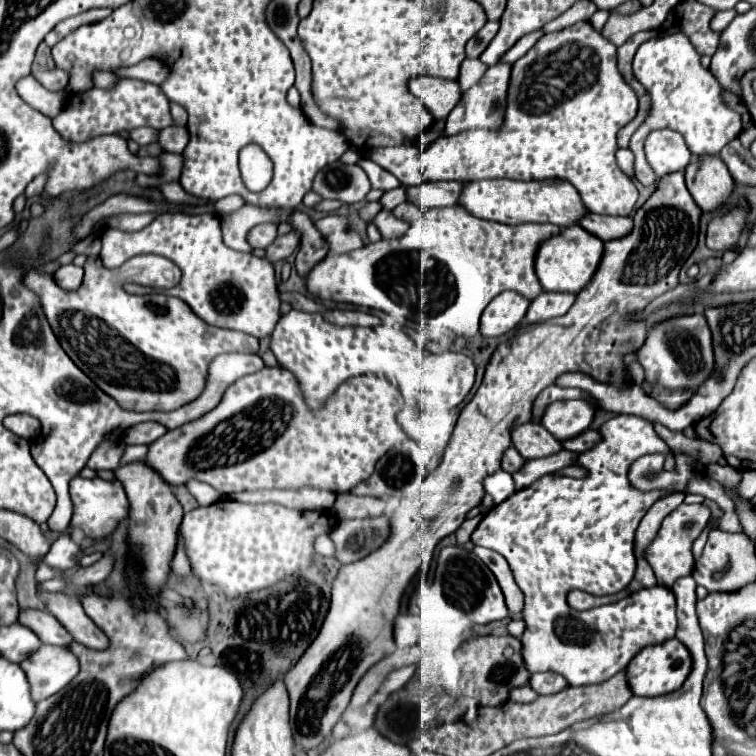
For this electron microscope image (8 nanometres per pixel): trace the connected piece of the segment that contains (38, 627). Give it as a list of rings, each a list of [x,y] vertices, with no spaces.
[[[21,609],[17,621],[21,625],[29,627],[43,643],[67,647],[73,641],[73,637],[65,631],[65,627],[47,611],[41,611],[41,609]]]

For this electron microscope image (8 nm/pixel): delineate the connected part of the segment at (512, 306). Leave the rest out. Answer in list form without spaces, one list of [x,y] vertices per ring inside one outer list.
[[[503,291],[485,307],[481,315],[481,335],[499,337],[515,329],[525,317],[529,303],[529,299],[523,299],[523,295],[517,295],[515,291]]]

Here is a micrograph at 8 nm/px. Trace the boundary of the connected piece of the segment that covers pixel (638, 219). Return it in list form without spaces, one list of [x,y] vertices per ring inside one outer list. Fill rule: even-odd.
[[[683,171],[675,175],[667,175],[657,179],[655,191],[651,197],[639,207],[633,215],[633,231],[625,235],[623,239],[613,239],[605,243],[603,259],[599,263],[599,271],[595,271],[595,279],[587,283],[587,287],[577,295],[577,301],[567,311],[567,315],[559,319],[549,319],[547,323],[533,323],[533,325],[521,325],[515,335],[493,351],[491,361],[485,369],[485,377],[481,387],[477,389],[475,397],[463,407],[457,425],[453,429],[453,435],[447,443],[445,455],[441,465],[423,479],[421,487],[421,517],[425,519],[425,531],[423,539],[427,539],[427,549],[433,549],[443,537],[449,533],[455,533],[459,525],[465,521],[465,515],[479,505],[483,499],[483,479],[501,469],[501,455],[511,445],[511,427],[531,421],[531,409],[537,395],[555,383],[555,379],[563,373],[585,373],[593,377],[599,383],[611,383],[619,389],[627,389],[633,379],[623,363],[623,357],[627,353],[637,351],[645,341],[645,323],[643,319],[633,319],[635,313],[641,313],[655,297],[663,295],[665,291],[677,287],[677,275],[681,269],[681,263],[697,245],[699,235],[699,217],[701,211],[697,203],[691,199],[691,193],[685,187]]]

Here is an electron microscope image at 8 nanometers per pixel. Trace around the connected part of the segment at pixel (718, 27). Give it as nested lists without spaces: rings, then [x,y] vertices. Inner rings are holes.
[[[727,9],[727,11],[719,11],[715,17],[713,17],[713,21],[711,21],[711,29],[713,31],[723,31],[733,19],[735,19],[735,15],[737,15],[737,11],[735,9]]]

